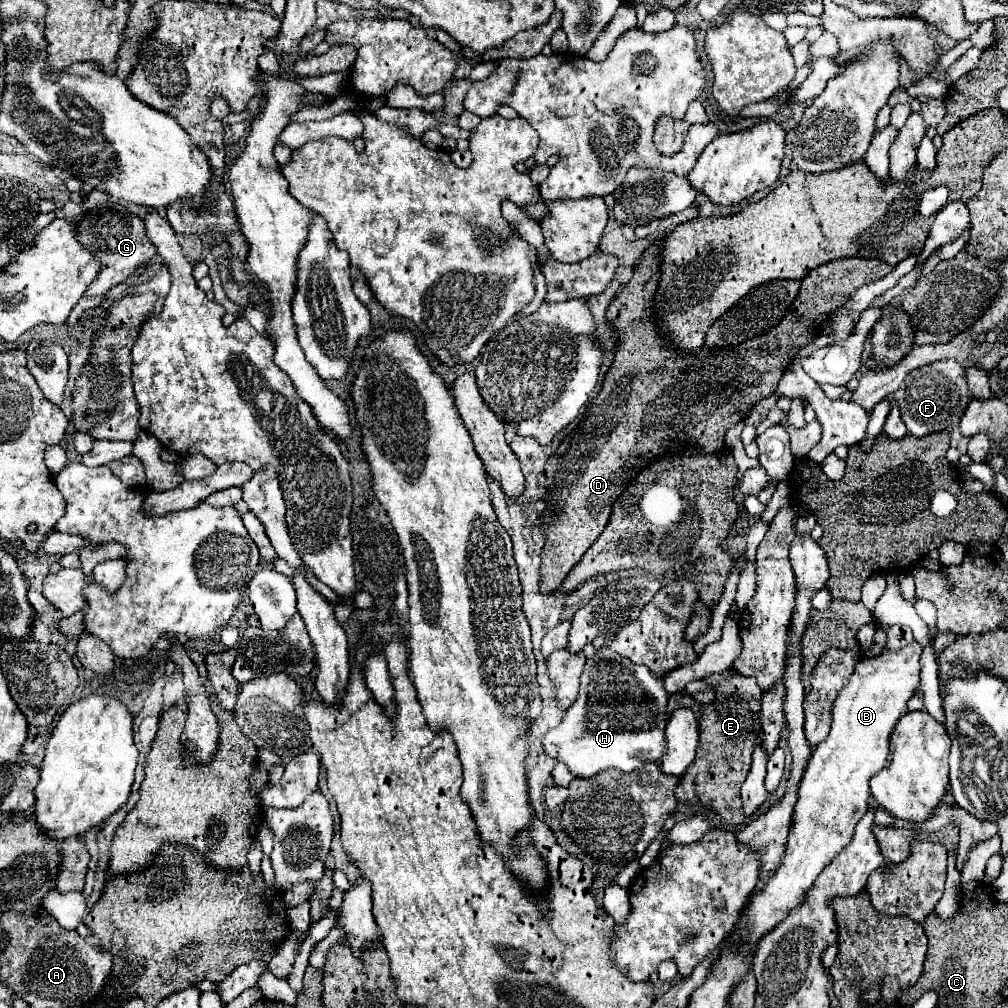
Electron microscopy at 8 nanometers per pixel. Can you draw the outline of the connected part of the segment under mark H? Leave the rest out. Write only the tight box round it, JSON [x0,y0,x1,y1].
[544,646,668,778]

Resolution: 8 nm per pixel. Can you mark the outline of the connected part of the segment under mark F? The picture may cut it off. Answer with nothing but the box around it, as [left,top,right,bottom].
[894,360,970,436]

